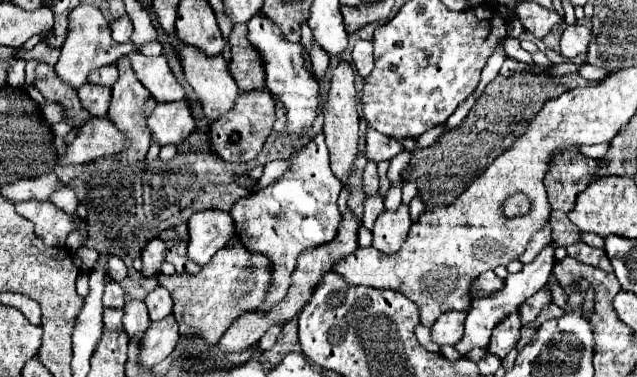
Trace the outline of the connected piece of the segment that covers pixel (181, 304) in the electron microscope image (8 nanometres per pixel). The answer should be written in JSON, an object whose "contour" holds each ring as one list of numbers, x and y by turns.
{"contour":[[234,245,232,249,220,249,208,265,202,267,202,271,198,275,162,275,156,273,158,285,170,289,170,295,174,297,174,317,178,317,178,325,182,329,184,337,200,337,202,341,206,341,208,345,216,345,218,339,224,335,224,331,242,315,248,311,254,311,264,295,266,295,266,287,270,287,270,261,268,257,260,255,260,253,252,253,248,249,244,249,244,245]]}

